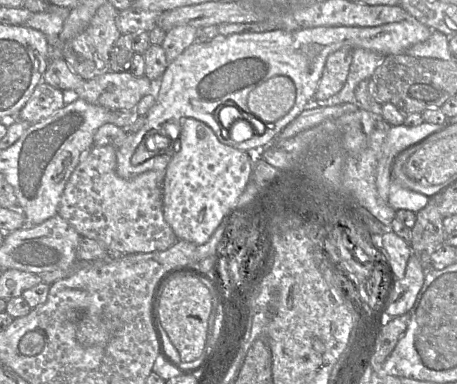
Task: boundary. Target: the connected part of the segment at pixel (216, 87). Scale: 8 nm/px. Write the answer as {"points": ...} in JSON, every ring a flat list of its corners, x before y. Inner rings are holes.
{"points":[[408,18,394,23,374,27,358,26,319,26,296,31,274,29,266,32,238,33,218,36,209,41,196,41,185,49,176,59,171,61,164,74,156,84,156,102,145,116,145,124,133,136,127,136,126,141,116,150,116,173,120,178,131,179,144,172,154,170,165,172,173,156,179,151,180,122,182,118,194,118,209,126,220,142,247,153,260,153,268,147,272,140,295,118,297,118,313,101,321,79,328,56,341,48,363,48,383,56,403,54,411,46,426,41,432,33,428,26],[274,76,287,76,295,84,296,101,291,110,276,123,266,124,266,131,260,136,254,135,241,143,229,139,229,130,219,121,219,110,223,106,236,106,240,111,248,113,247,99,249,93,258,85],[145,135,161,135,169,137,172,148,160,150,153,158,139,165,131,163,131,156]]}

